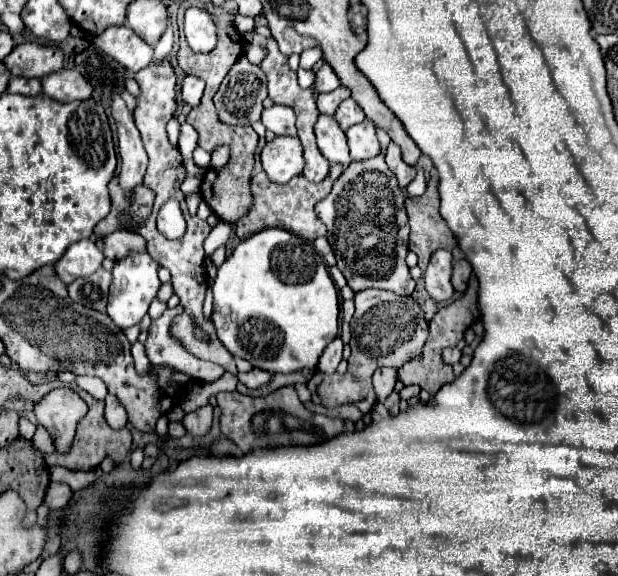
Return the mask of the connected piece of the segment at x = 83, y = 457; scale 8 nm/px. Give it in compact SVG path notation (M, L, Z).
M73 384L71 388L77 394L85 394L85 402L89 406L89 412L87 412L85 418L81 418L81 422L77 426L77 436L75 436L75 444L71 446L71 452L67 456L59 456L57 452L51 454L47 458L47 464L49 466L59 464L59 466L65 466L69 470L91 470L91 468L97 468L107 456L111 456L115 460L115 464L121 464L127 458L129 450L131 450L131 434L129 434L129 430L113 430L111 426L107 426L105 416L103 416L105 404L101 400L95 400L87 392L83 392L77 384Z

